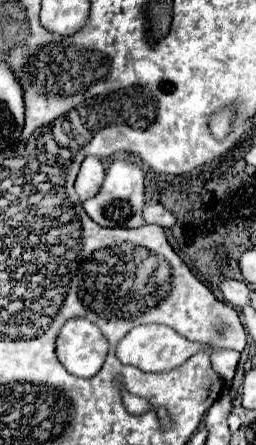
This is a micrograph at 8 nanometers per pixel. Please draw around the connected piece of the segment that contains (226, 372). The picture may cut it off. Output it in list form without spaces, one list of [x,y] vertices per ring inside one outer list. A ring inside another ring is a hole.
[[[210,350],[210,358],[212,358],[212,366],[216,370],[218,376],[222,376],[226,380],[226,384],[232,382],[238,360],[240,360],[240,352],[234,350]]]

